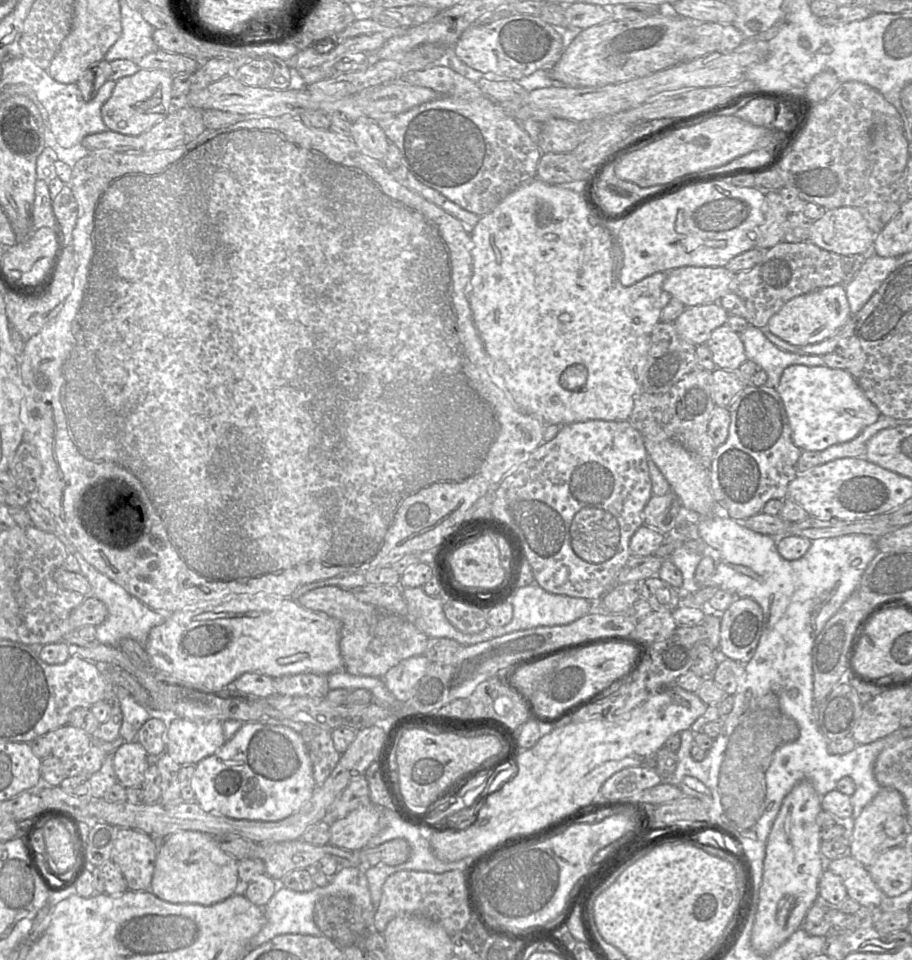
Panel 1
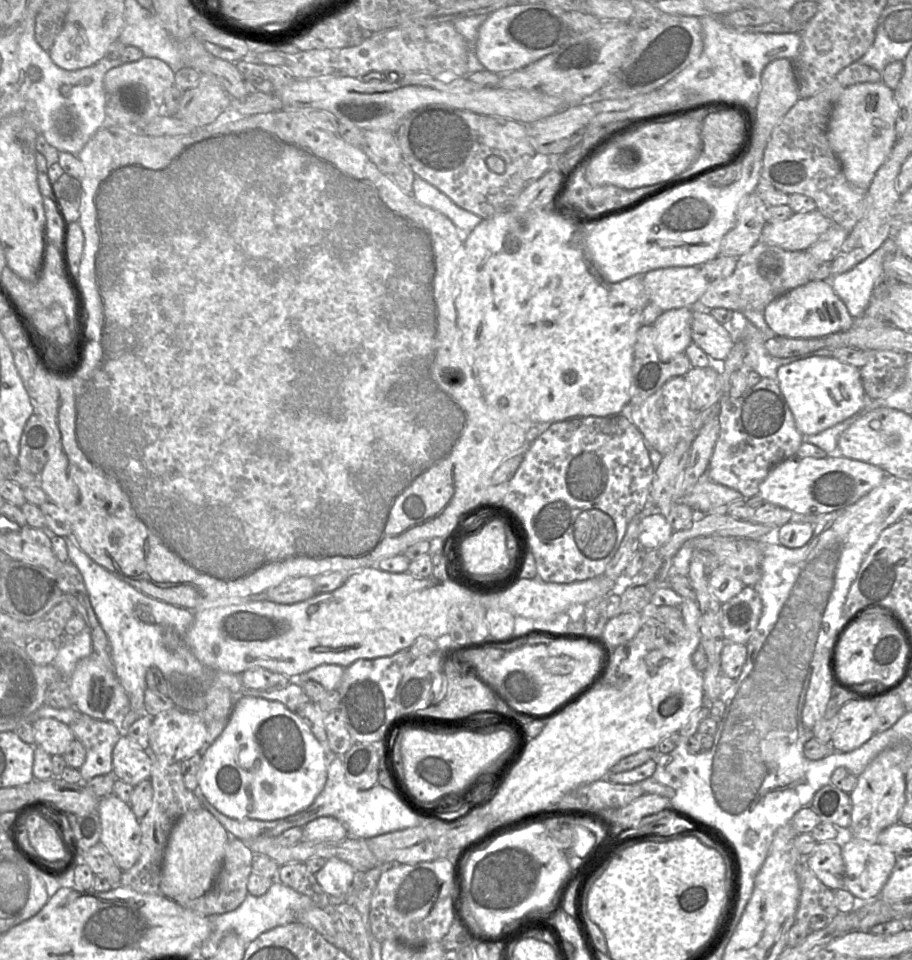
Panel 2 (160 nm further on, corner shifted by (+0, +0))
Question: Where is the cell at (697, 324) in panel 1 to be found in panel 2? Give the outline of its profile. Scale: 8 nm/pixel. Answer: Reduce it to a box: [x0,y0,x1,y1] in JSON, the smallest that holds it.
[652,308,692,361]

